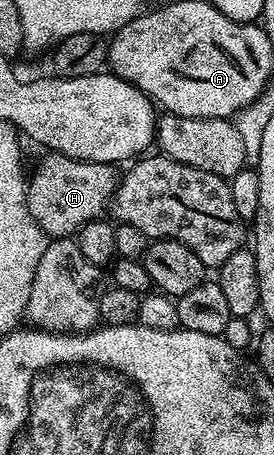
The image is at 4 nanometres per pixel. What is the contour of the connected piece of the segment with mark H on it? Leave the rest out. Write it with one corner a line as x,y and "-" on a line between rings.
47,152
46,158
29,174
26,183
26,206
32,219
46,232
47,238
73,238
84,223
99,220
107,212
120,173
114,165
72,159
63,153

